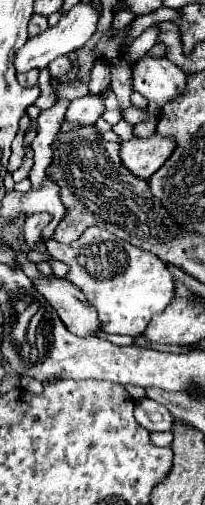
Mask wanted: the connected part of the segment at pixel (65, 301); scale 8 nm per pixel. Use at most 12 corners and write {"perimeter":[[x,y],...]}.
{"perimeter":[[56,276],[34,286],[72,334],[100,332],[96,308]]}

